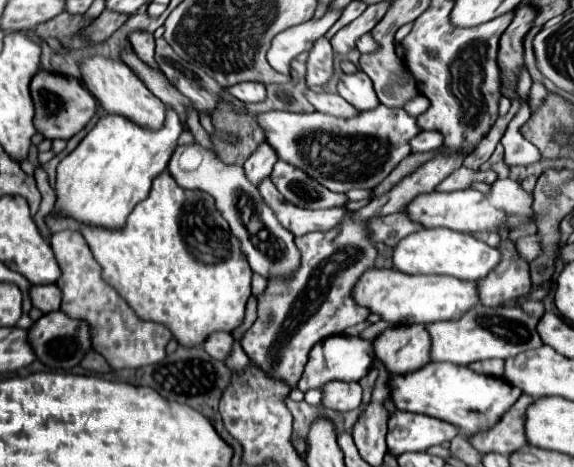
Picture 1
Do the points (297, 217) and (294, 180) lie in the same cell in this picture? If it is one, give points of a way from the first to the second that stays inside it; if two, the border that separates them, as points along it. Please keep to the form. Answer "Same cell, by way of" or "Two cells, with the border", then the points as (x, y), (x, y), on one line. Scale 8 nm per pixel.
Two cells, with the border (271, 177), (272, 183), (277, 187), (280, 195), (283, 195), (288, 203), (294, 204), (296, 207), (318, 210), (345, 206)

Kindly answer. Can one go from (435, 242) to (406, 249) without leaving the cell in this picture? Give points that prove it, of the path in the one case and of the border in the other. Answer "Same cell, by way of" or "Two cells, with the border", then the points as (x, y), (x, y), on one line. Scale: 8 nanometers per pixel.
Same cell, by way of (421, 245)

